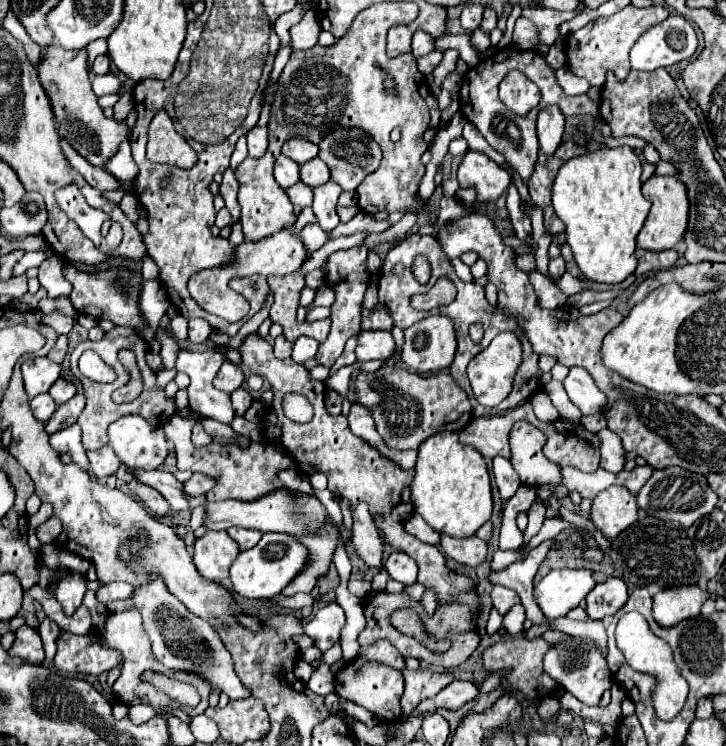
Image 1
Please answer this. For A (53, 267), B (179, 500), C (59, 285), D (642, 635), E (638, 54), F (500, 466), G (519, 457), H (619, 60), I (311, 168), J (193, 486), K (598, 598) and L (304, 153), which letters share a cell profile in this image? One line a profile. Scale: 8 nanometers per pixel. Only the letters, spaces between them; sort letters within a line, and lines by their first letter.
A C
B
D
E
F
G
H
I
J
K
L

